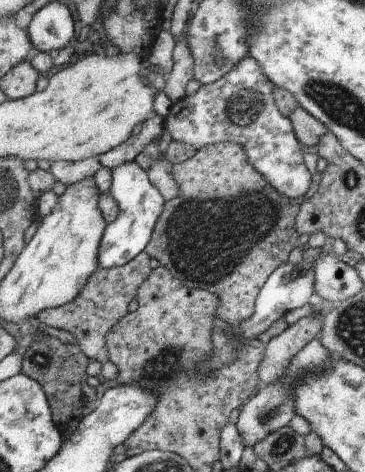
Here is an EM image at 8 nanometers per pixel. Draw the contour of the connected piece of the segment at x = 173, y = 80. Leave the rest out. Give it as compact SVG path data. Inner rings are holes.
M186 30L184 38L180 42L176 42L174 68L166 77L165 87L163 88L164 93L172 101L173 105L186 97L186 86L195 76L194 63L193 51L189 46L189 35Z

